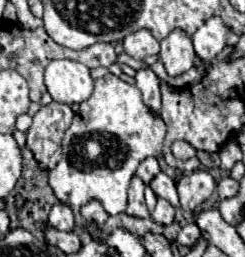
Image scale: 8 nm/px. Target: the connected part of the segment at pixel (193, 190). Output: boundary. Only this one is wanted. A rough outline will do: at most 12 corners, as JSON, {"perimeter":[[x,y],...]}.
{"perimeter":[[207,170],[183,174],[181,208],[193,212],[217,184]]}

